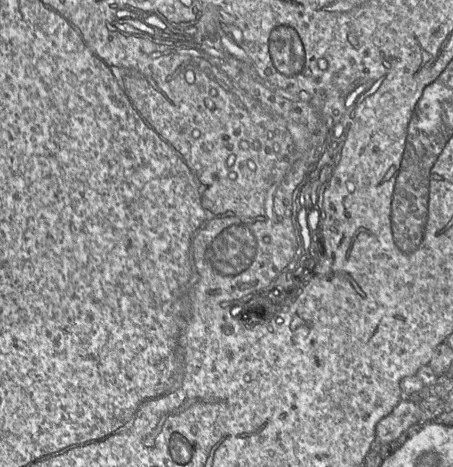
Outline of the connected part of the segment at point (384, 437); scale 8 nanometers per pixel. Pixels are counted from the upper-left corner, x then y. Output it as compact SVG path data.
M403 397L392 412L376 425L375 445L384 445L396 440L410 426L419 422L418 400Z

